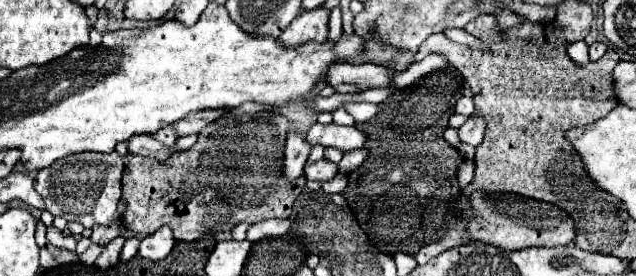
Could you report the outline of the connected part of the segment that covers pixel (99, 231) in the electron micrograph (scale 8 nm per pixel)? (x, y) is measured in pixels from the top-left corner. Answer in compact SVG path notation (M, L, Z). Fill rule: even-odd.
M115 223L111 227L101 227L101 225L95 225L93 227L93 233L91 233L91 241L95 245L107 245L109 241L113 241L115 237L121 235L121 223Z

